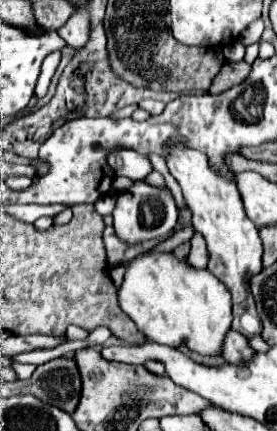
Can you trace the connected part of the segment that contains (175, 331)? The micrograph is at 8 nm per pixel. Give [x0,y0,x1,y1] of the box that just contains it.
[117,251,231,355]

